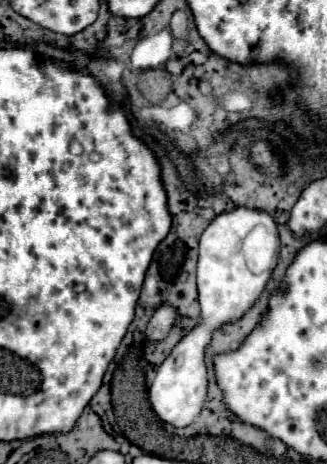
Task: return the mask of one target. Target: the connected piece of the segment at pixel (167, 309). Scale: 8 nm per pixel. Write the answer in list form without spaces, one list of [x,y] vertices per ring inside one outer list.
[[[162,303],[160,307],[156,307],[154,315],[146,325],[146,331],[144,331],[146,341],[150,343],[162,341],[172,331],[174,323],[176,323],[176,309],[170,303]]]

